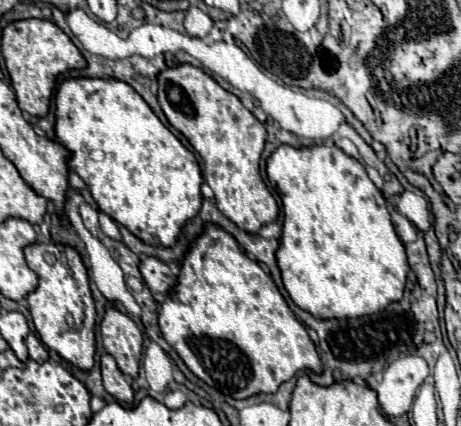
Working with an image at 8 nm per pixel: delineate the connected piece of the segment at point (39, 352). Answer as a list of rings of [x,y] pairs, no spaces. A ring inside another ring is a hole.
[[[35,334],[27,336],[27,348],[29,348],[29,358],[33,358],[37,364],[43,364],[49,360],[47,348],[43,346],[43,342]]]

